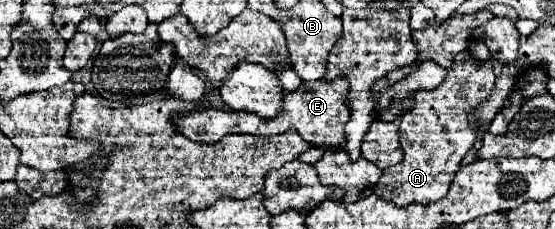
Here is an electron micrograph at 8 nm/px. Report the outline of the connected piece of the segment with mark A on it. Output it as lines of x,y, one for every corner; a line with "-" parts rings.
470,52
456,54
454,64
440,86
436,86
434,90
416,92
414,110
404,114
400,120
400,142
404,160
382,174
374,192
398,206
410,202
428,204
448,194
448,188
460,168
464,154
476,140
478,124
470,120
470,114
482,100
488,98
494,88
494,80
496,76
490,60
476,60

